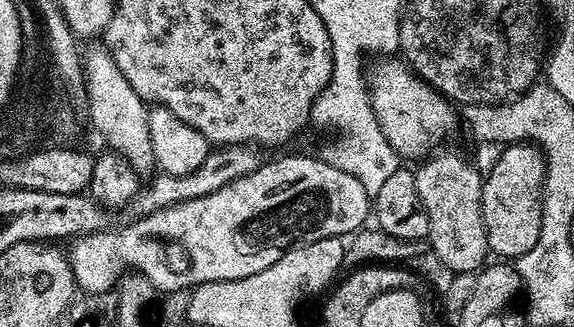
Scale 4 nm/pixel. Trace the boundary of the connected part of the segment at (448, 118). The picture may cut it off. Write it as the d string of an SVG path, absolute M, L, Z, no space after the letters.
M398 59L379 60L382 62L374 70L369 70L372 111L380 123L380 131L384 131L384 139L392 143L399 158L422 159L443 144L442 137L448 136L457 125L459 127L460 117L455 106L437 89L411 72L401 60L394 60Z

